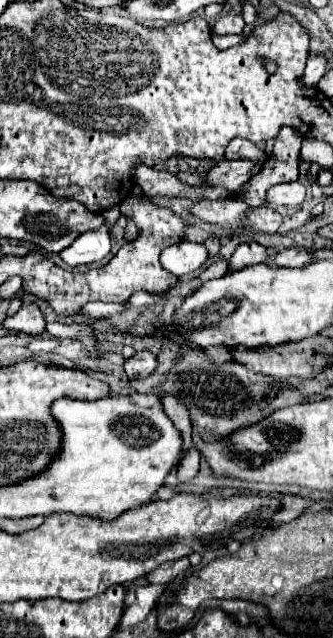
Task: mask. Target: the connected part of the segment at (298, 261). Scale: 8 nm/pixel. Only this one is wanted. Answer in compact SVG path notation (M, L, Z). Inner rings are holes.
M286 248L280 250L276 254L274 264L276 266L288 266L288 268L296 268L296 266L306 266L306 262L310 260L312 252L310 250L300 250L300 248Z

